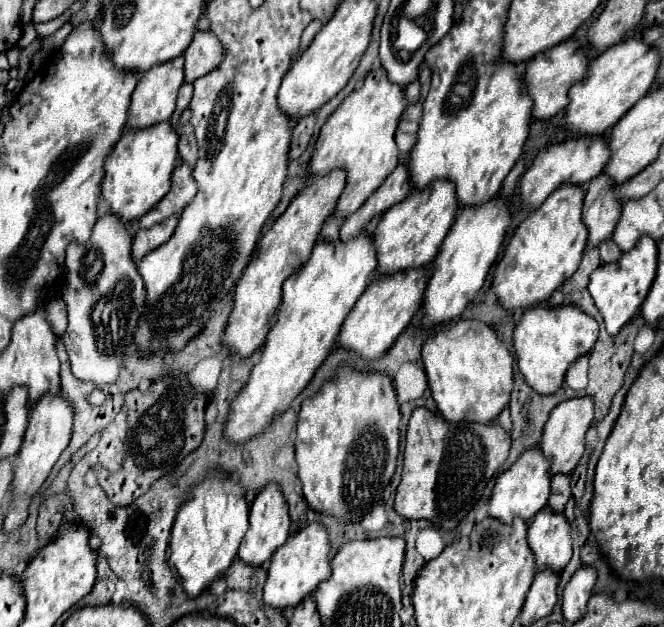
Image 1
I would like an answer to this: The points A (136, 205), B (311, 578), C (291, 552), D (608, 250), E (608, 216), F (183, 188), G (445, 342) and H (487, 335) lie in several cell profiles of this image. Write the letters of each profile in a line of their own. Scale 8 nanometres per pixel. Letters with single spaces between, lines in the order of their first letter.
A
B C
D
E
F
G H

